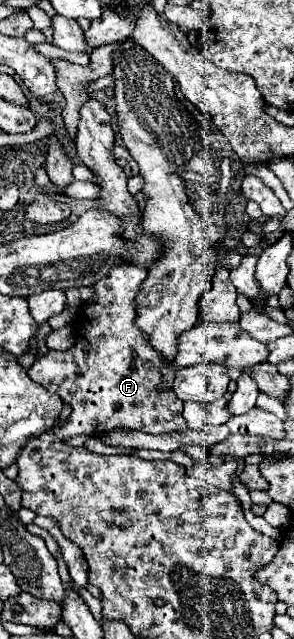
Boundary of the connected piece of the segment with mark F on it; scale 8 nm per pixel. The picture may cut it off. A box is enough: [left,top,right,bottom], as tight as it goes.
[28,265,188,439]

